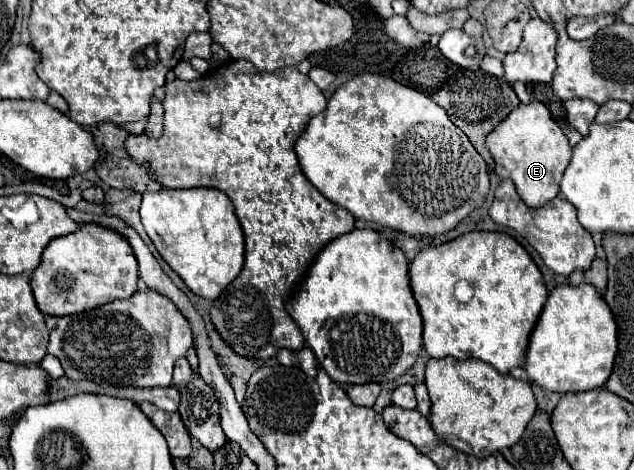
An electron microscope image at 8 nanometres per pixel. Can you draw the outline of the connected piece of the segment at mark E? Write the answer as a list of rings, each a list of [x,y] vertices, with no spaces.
[[[531,101],[511,111],[507,119],[487,135],[487,147],[495,159],[495,173],[515,183],[527,207],[537,209],[559,195],[559,181],[571,161],[571,145],[543,103]]]

